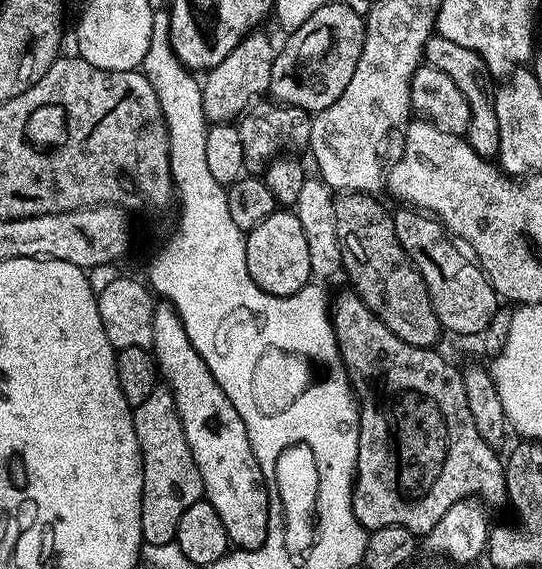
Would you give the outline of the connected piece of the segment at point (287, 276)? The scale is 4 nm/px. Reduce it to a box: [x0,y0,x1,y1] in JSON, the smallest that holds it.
[245,208,311,296]

